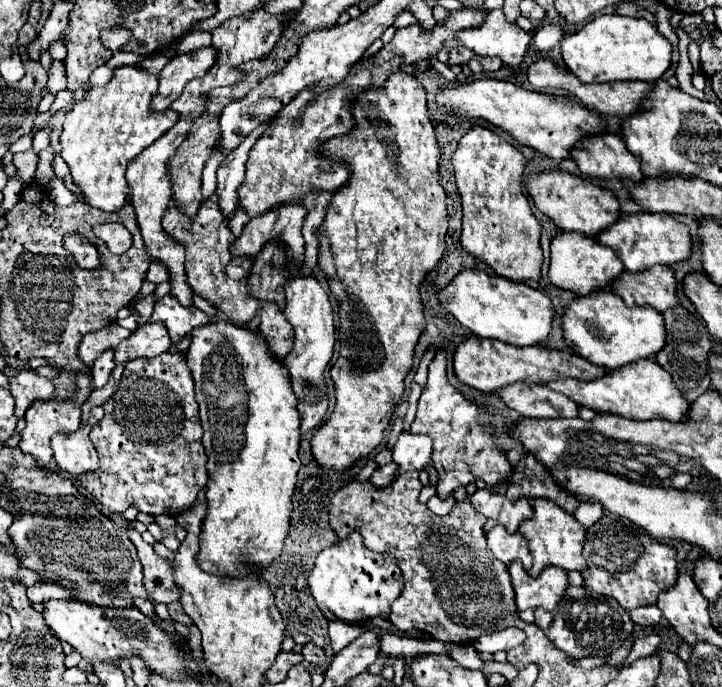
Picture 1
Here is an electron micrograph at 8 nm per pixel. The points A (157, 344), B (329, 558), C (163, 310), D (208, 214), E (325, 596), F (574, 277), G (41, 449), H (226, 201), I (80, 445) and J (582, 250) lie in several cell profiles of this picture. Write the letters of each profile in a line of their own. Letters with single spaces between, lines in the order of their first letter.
A
B E
C
D
F J
G
H
I

